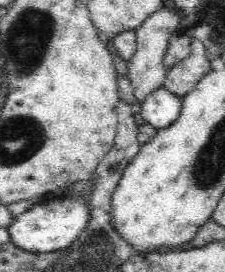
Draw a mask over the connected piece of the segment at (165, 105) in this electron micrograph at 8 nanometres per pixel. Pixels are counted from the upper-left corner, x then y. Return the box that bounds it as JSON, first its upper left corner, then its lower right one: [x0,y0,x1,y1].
[137,85,182,131]

